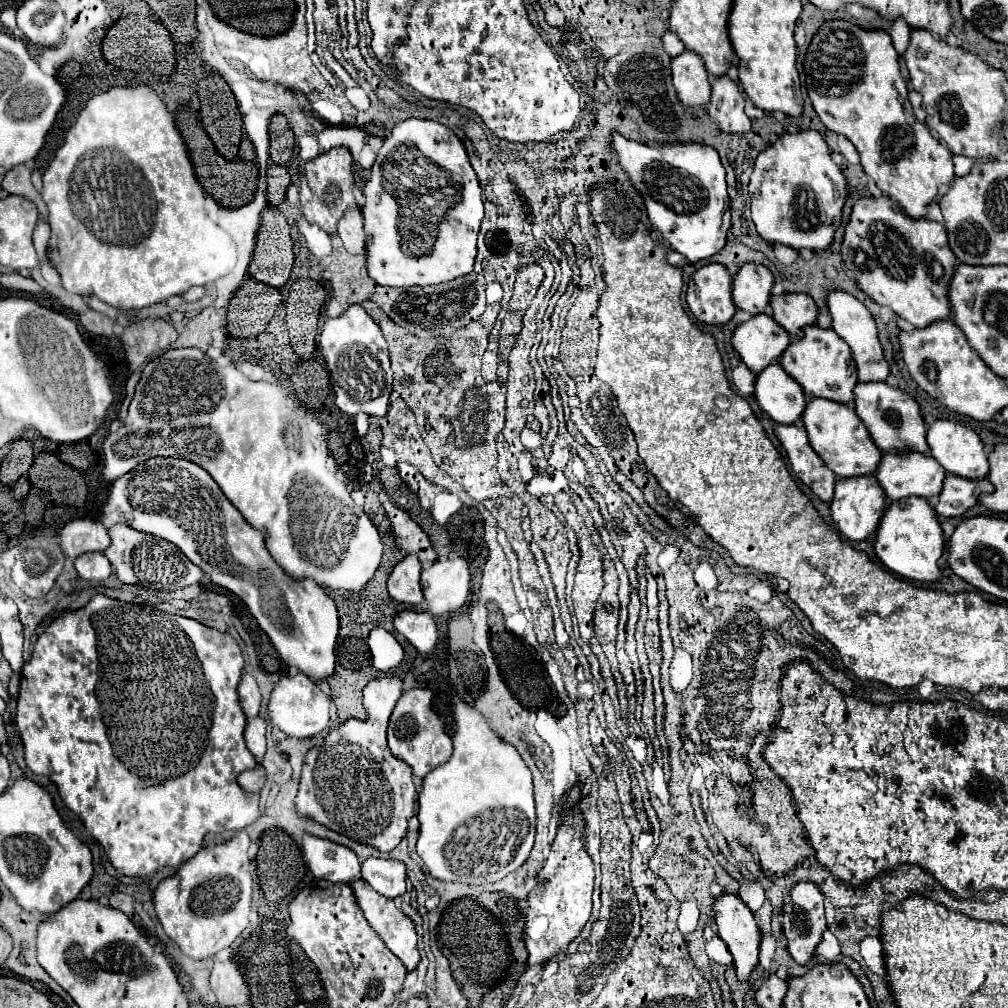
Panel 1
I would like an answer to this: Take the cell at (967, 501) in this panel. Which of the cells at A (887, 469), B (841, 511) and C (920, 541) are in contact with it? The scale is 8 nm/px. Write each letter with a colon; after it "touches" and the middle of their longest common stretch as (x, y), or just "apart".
A: touches (943, 484)
B: apart
C: touches (936, 513)

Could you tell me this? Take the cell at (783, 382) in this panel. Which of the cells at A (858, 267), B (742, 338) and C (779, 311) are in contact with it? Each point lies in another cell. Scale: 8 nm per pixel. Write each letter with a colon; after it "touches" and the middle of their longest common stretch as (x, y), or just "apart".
A: apart
B: touches (767, 367)
C: apart

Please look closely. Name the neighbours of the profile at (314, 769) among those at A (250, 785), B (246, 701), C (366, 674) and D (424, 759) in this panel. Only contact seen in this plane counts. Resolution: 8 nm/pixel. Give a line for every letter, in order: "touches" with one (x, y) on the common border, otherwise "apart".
A: apart
B: apart
C: touches (362, 703)
D: touches (387, 739)

